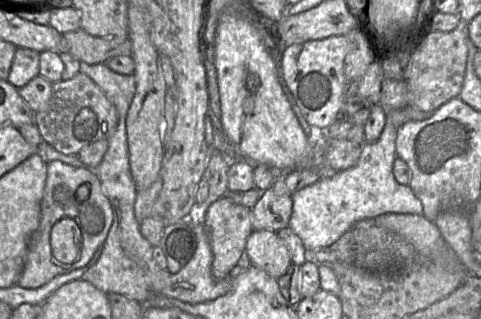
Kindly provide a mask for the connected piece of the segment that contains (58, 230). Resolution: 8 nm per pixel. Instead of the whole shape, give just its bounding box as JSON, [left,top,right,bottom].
[50,219,82,264]

